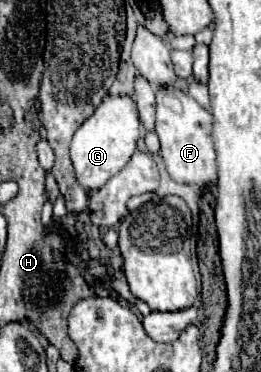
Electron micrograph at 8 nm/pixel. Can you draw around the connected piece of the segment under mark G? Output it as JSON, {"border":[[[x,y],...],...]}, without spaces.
{"border":[[[105,97],[95,113],[75,131],[71,141],[71,161],[75,167],[77,183],[87,191],[101,189],[101,185],[105,185],[125,167],[137,149],[139,135],[141,127],[135,101],[131,97]]]}

